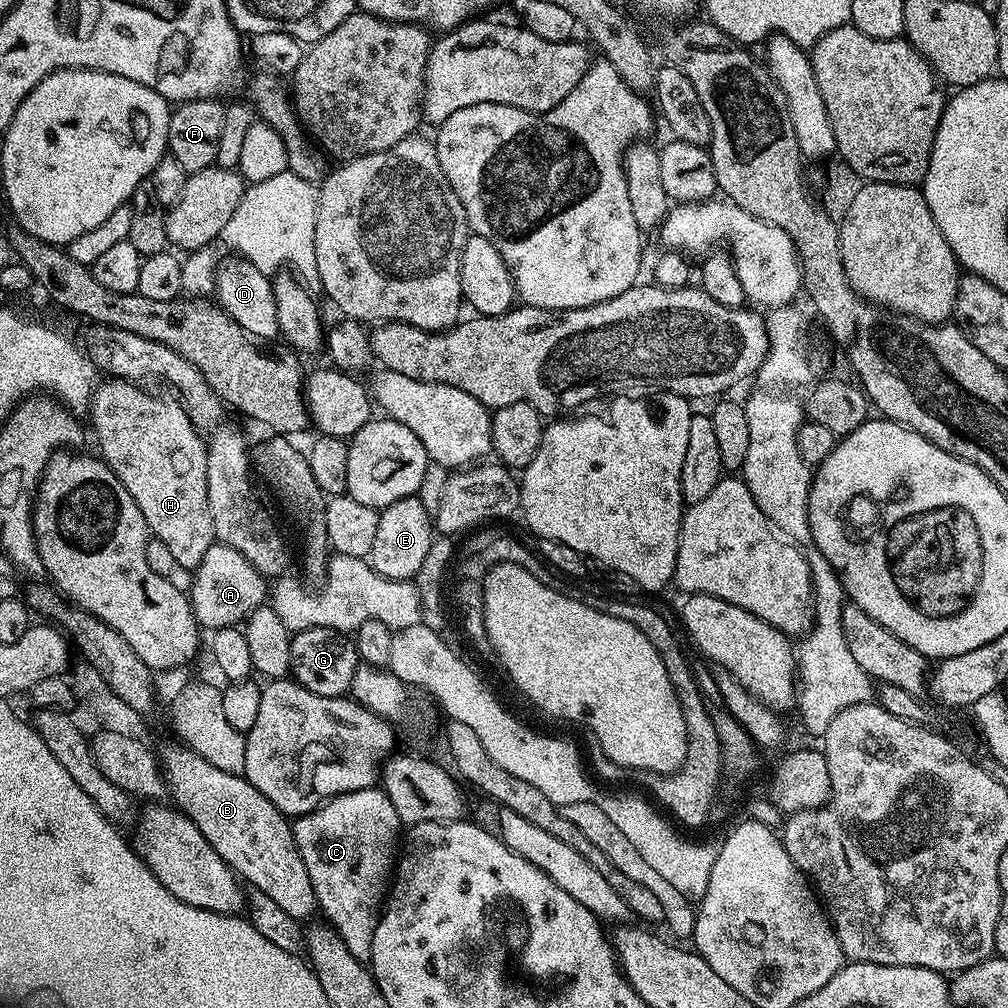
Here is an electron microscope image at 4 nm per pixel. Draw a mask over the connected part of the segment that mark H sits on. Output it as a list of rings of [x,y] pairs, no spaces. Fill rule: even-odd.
[[[108,378],[93,392],[90,401],[92,428],[96,431],[96,440],[100,443],[99,455],[105,464],[114,470],[114,474],[130,490],[130,498],[142,510],[142,518],[148,524],[148,531],[155,539],[166,542],[174,554],[177,569],[194,570],[202,562],[206,550],[214,542],[212,519],[208,505],[208,487],[206,486],[206,458],[208,450],[205,437],[190,422],[179,403],[159,400],[151,396],[148,390],[119,378]]]

